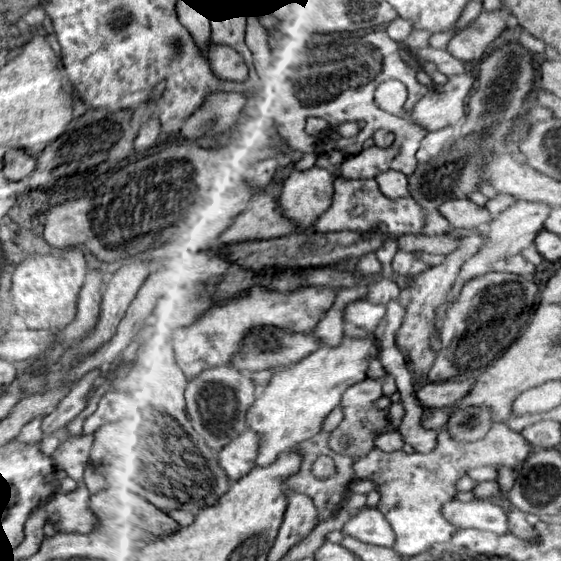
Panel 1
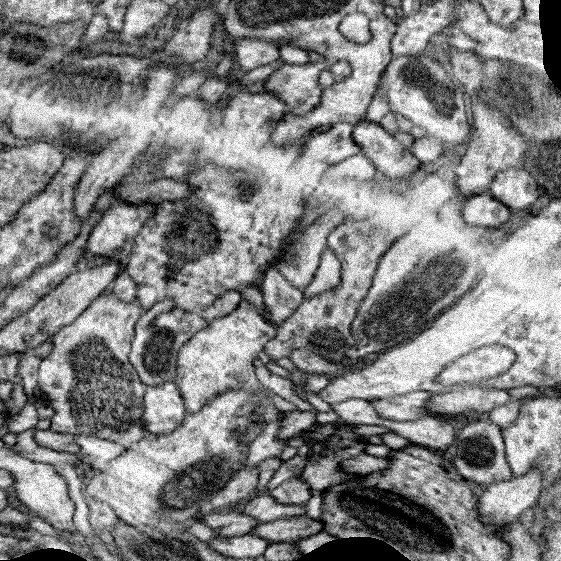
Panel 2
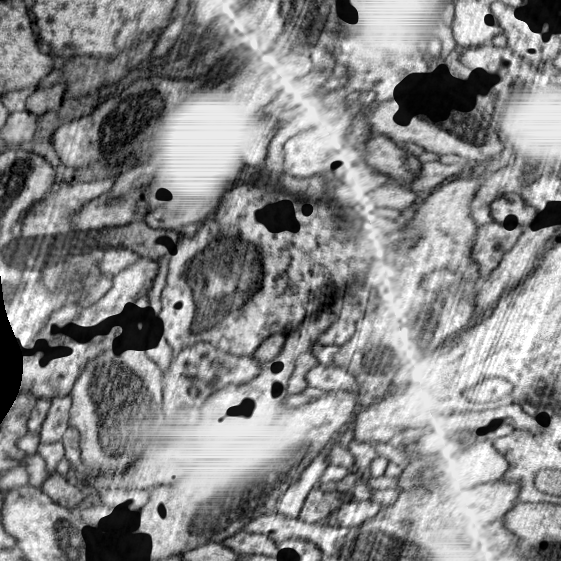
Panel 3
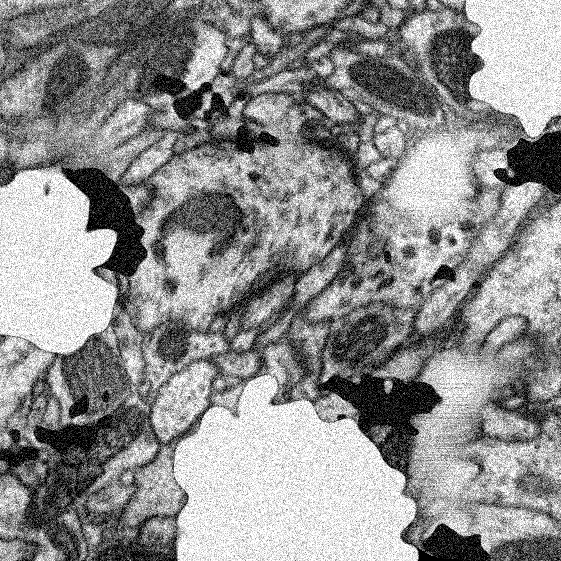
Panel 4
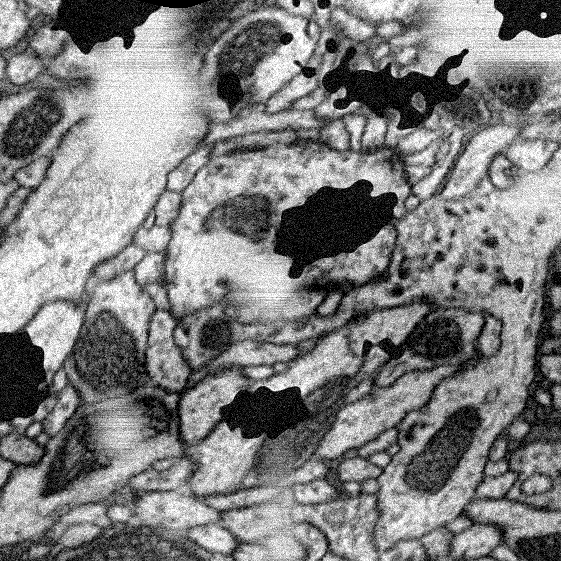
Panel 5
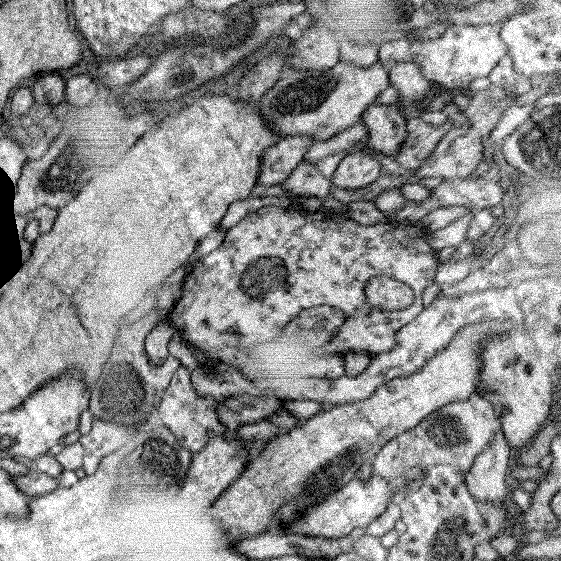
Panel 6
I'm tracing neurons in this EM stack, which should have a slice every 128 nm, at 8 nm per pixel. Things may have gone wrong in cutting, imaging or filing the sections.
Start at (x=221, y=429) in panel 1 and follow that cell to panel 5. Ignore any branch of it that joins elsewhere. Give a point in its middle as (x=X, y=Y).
(x=488, y=253)

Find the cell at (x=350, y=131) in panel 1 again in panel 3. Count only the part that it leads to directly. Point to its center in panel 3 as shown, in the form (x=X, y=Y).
(x=323, y=59)

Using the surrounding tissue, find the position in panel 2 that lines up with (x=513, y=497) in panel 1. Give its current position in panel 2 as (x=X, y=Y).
(x=445, y=455)

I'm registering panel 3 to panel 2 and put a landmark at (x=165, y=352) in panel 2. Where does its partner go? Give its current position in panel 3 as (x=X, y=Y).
(x=192, y=399)

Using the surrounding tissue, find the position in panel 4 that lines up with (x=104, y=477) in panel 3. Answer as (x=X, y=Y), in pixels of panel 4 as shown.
(x=86, y=459)

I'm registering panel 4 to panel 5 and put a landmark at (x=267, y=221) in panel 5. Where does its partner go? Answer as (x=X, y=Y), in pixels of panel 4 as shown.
(x=235, y=213)

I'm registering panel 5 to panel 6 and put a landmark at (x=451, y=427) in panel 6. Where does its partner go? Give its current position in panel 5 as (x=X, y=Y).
(x=448, y=342)

